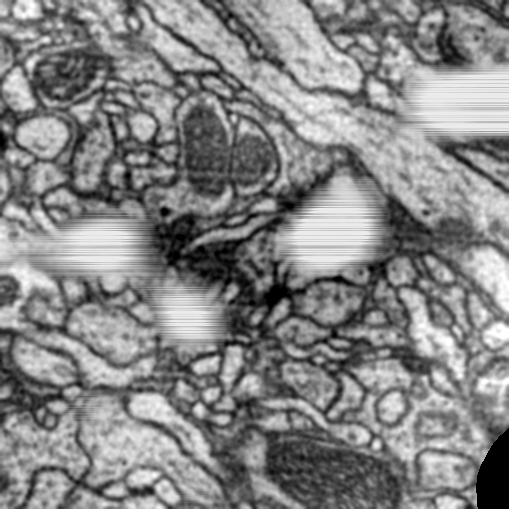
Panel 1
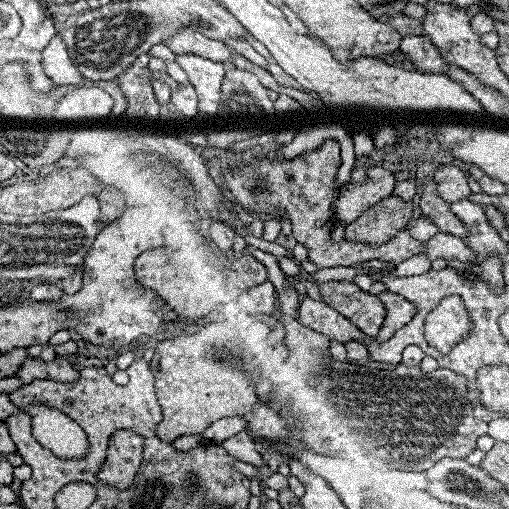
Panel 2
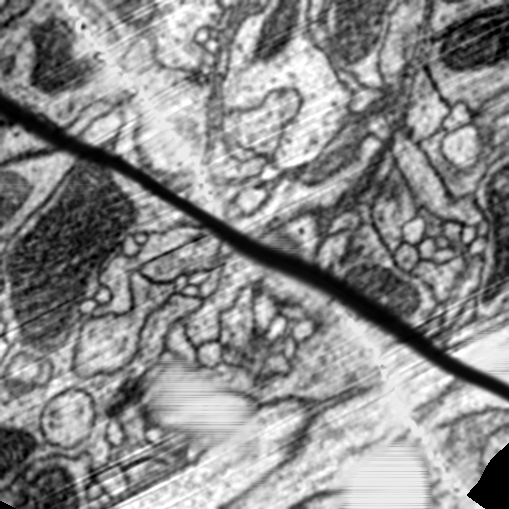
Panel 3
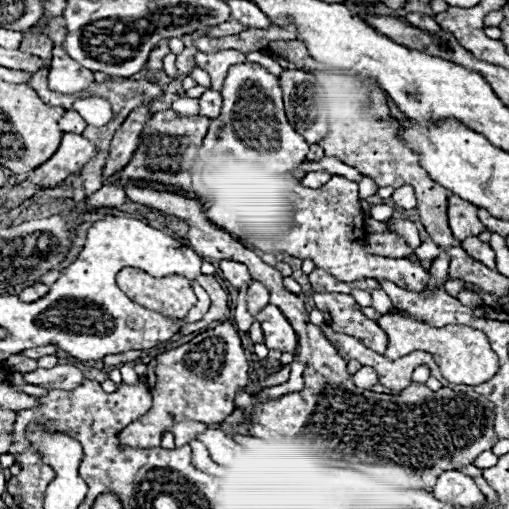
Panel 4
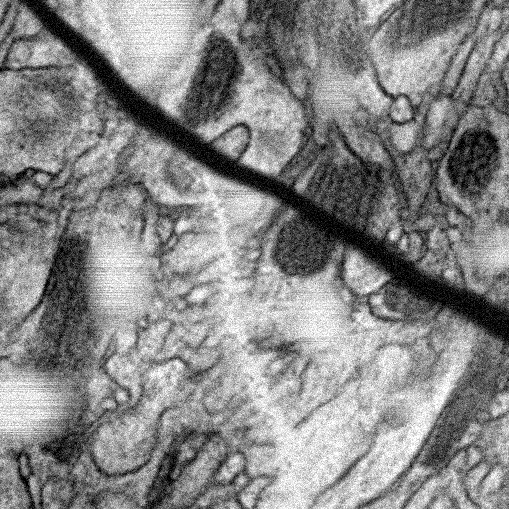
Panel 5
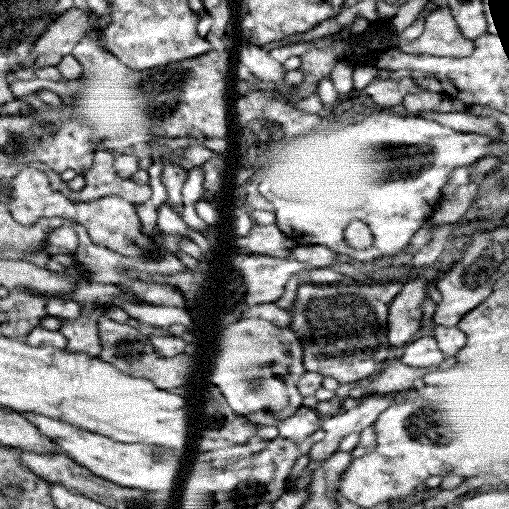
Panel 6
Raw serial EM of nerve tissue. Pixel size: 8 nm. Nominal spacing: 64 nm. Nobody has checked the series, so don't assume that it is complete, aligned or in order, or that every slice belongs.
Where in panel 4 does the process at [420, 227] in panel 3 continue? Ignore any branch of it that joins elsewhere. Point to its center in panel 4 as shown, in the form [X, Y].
[189, 108]

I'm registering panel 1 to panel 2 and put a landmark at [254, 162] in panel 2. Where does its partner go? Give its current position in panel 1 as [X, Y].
[206, 242]

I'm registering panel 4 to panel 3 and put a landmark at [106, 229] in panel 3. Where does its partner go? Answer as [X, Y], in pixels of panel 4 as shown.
[357, 404]

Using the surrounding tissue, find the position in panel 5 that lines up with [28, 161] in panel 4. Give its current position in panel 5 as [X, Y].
[375, 57]

